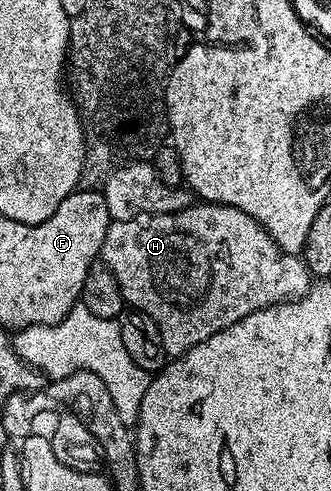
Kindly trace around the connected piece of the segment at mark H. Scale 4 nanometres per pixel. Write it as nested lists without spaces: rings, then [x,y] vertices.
[[[194,202],[191,207],[184,207],[175,213],[163,213],[162,215],[140,215],[134,219],[114,219],[107,229],[107,237],[103,237],[103,245],[99,256],[100,262],[115,273],[115,281],[119,281],[119,289],[123,293],[126,304],[132,310],[142,311],[155,325],[159,325],[159,333],[163,337],[166,356],[176,357],[187,353],[199,341],[207,341],[211,333],[219,333],[219,329],[227,329],[235,325],[235,321],[243,321],[251,313],[255,313],[264,307],[273,307],[276,303],[287,303],[294,299],[301,299],[309,292],[311,286],[311,272],[305,266],[304,258],[287,253],[279,247],[273,238],[260,227],[254,219],[247,217],[234,207],[225,207],[221,203]]]

